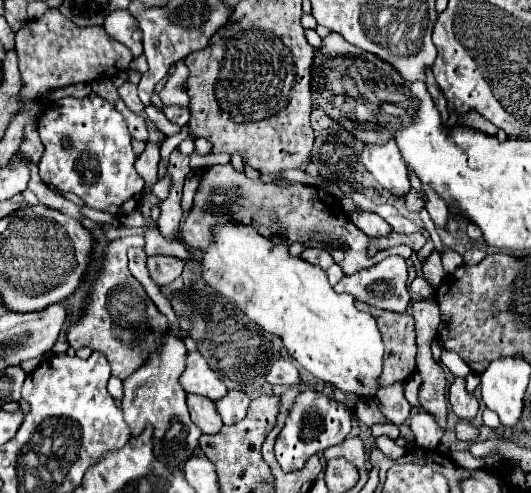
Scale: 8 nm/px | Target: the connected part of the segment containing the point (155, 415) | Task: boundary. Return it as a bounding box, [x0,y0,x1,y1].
[123,326,201,464]

